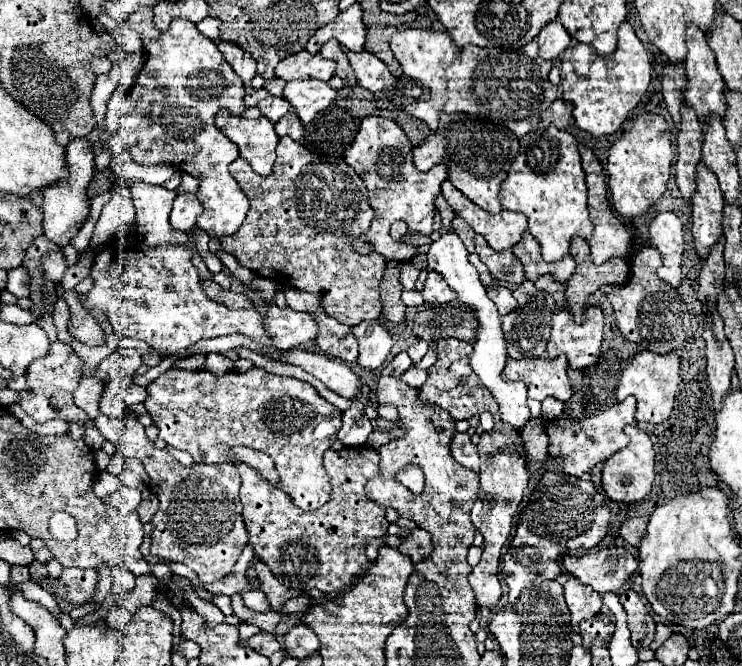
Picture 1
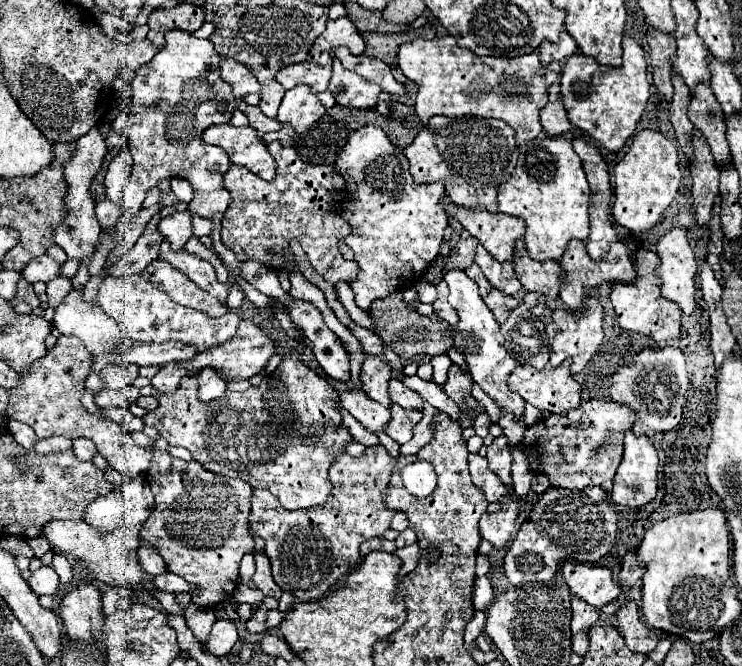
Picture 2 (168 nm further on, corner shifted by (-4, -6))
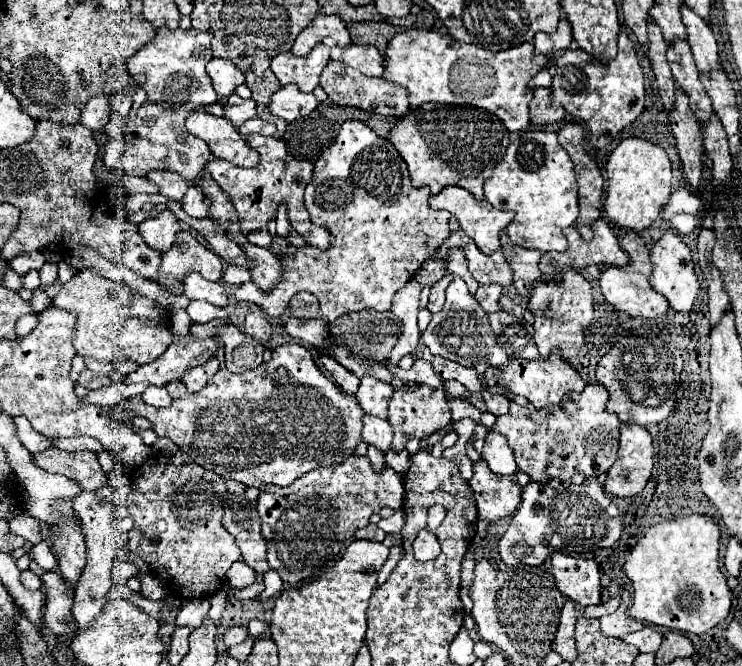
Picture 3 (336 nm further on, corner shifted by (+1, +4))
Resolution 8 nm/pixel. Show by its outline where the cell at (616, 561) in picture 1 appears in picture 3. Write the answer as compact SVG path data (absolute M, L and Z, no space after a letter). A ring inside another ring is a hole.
M554 552L552 576L562 596L574 600L578 606L600 604L600 570L594 560Z

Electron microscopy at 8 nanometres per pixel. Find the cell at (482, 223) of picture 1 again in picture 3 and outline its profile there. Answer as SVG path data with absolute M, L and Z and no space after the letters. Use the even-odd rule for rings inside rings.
M448 186L440 194L430 196L430 208L448 210L460 222L460 228L466 232L466 236L472 238L476 242L476 246L480 248L480 252L484 252L484 254L492 254L492 252L500 250L498 234L512 222L512 216L514 216L508 210L496 210L486 200L476 200L468 190L464 190L460 186Z

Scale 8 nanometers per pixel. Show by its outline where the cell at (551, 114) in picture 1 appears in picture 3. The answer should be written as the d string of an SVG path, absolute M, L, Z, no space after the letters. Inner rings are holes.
M548 88L534 90L534 98L530 102L530 122L532 124L540 124L540 126L554 124L562 120L562 116L564 116L564 108L552 102Z

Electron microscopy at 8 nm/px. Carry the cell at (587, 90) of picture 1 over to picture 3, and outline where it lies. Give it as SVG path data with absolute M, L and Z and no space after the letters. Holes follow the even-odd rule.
M620 32L618 56L608 66L596 62L584 50L564 50L552 70L552 100L562 104L566 112L590 128L590 144L594 148L608 146L618 132L632 124L644 110L644 74L636 58L632 40Z

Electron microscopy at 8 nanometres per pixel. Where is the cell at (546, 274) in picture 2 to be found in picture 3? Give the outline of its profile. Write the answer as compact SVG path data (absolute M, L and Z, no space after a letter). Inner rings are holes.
M500 232L500 244L502 244L504 258L512 268L516 292L520 296L528 296L530 294L528 286L532 286L534 282L540 282L540 278L542 278L542 272L538 268L538 262L540 262L542 254L538 250L528 250L528 248L514 246L508 240L506 232Z

